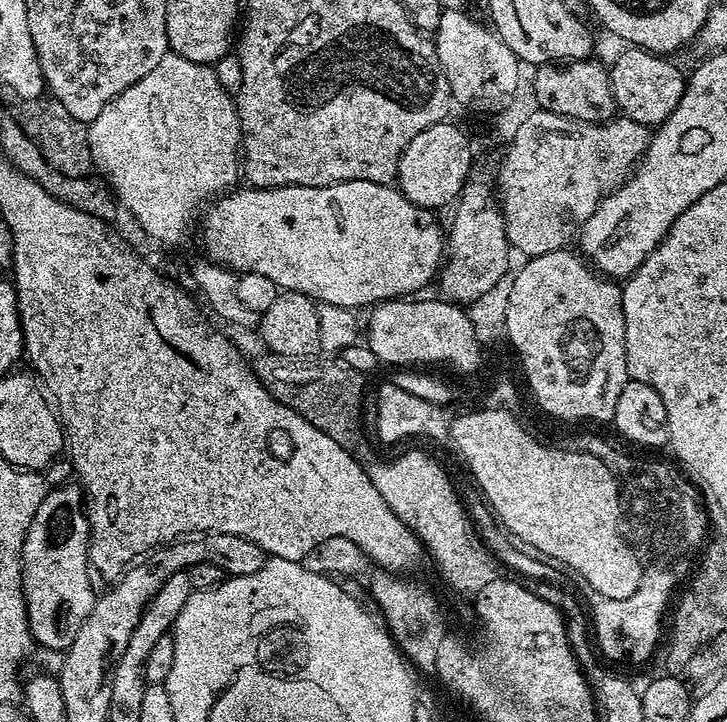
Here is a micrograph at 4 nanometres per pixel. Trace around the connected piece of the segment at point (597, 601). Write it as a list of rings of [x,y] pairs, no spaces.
[[[648,572],[648,575],[637,583],[637,588],[630,594],[630,598],[606,598],[598,594],[598,590],[591,588],[585,580],[577,579],[575,583],[575,591],[590,613],[594,644],[603,659],[605,656],[606,659],[617,660],[620,664],[640,664],[655,650],[659,640],[661,643],[660,623],[663,620],[665,623],[666,613],[674,596],[674,585],[664,572]]]

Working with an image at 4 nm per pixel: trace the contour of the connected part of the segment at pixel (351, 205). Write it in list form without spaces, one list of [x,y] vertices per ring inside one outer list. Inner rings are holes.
[[[361,180],[321,188],[243,187],[215,197],[203,209],[204,225],[200,228],[200,244],[211,263],[237,274],[262,274],[262,278],[270,278],[277,289],[306,294],[320,304],[353,310],[367,309],[383,300],[398,300],[423,293],[420,291],[431,280],[433,283],[437,279],[446,255],[445,233],[436,225],[436,220],[432,217],[435,215],[429,209],[417,208],[411,204],[400,193],[399,187]]]

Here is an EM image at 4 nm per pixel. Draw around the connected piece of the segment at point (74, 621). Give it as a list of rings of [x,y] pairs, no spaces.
[[[71,483],[64,484],[61,488],[53,487],[44,495],[42,506],[38,506],[34,514],[34,522],[30,522],[20,559],[28,629],[32,632],[32,639],[39,647],[41,644],[44,648],[60,648],[59,650],[66,650],[74,642],[76,632],[82,622],[86,622],[86,617],[98,599],[98,592],[92,589],[94,576],[88,562],[88,513],[84,494],[79,483]]]

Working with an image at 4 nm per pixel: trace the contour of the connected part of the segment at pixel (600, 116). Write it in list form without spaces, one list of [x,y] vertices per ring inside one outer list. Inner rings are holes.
[[[596,58],[570,60],[546,64],[535,69],[532,92],[541,109],[554,114],[568,116],[571,120],[604,124],[617,115],[616,99],[612,93],[612,78],[607,67],[604,68]]]

